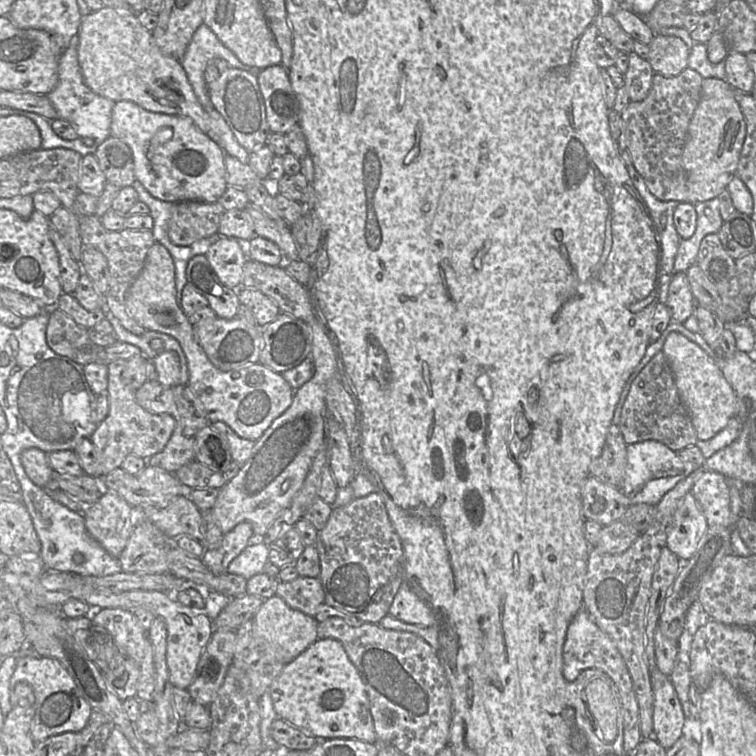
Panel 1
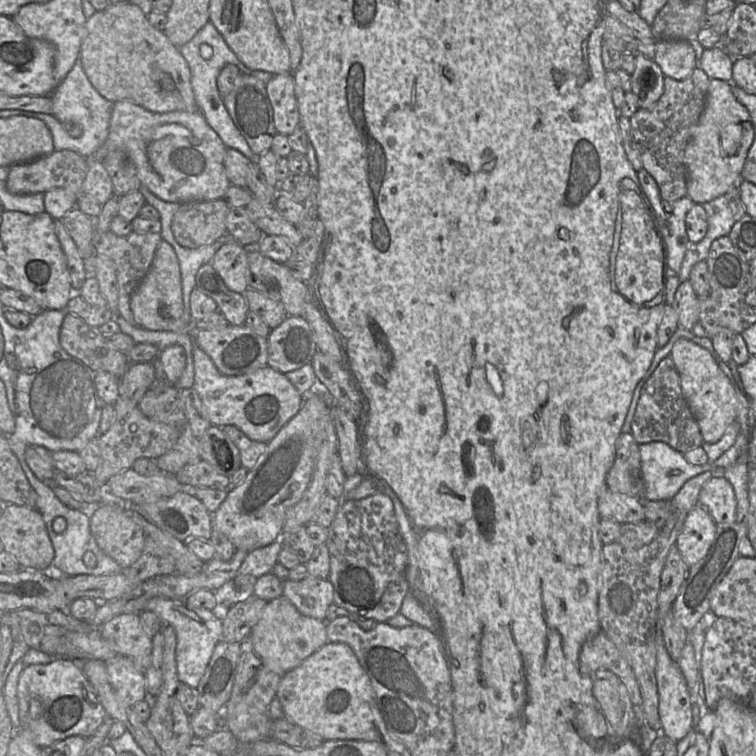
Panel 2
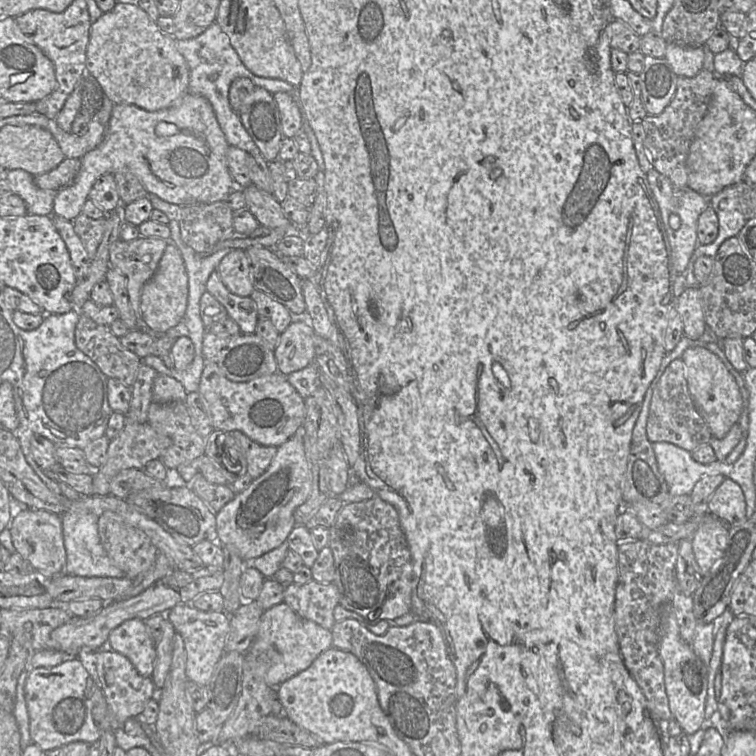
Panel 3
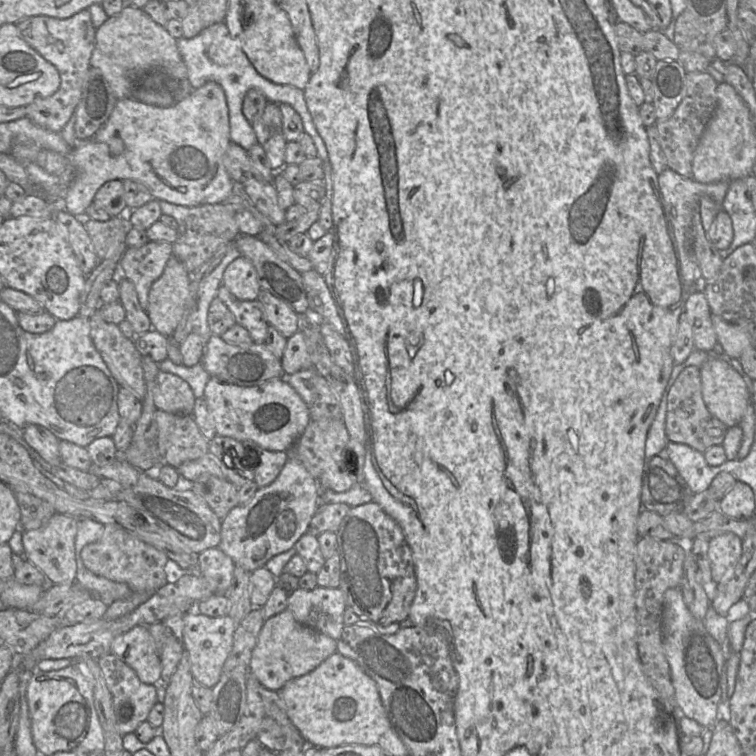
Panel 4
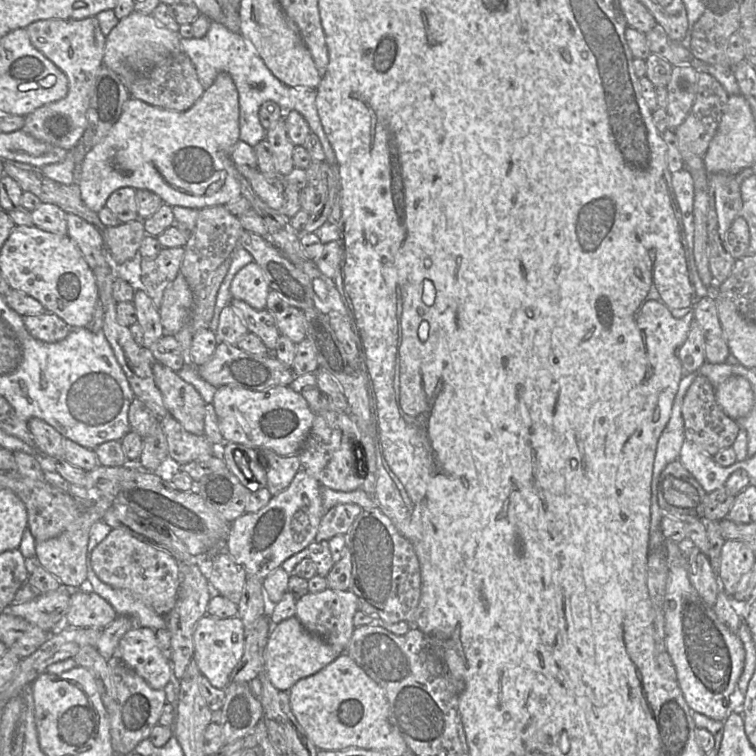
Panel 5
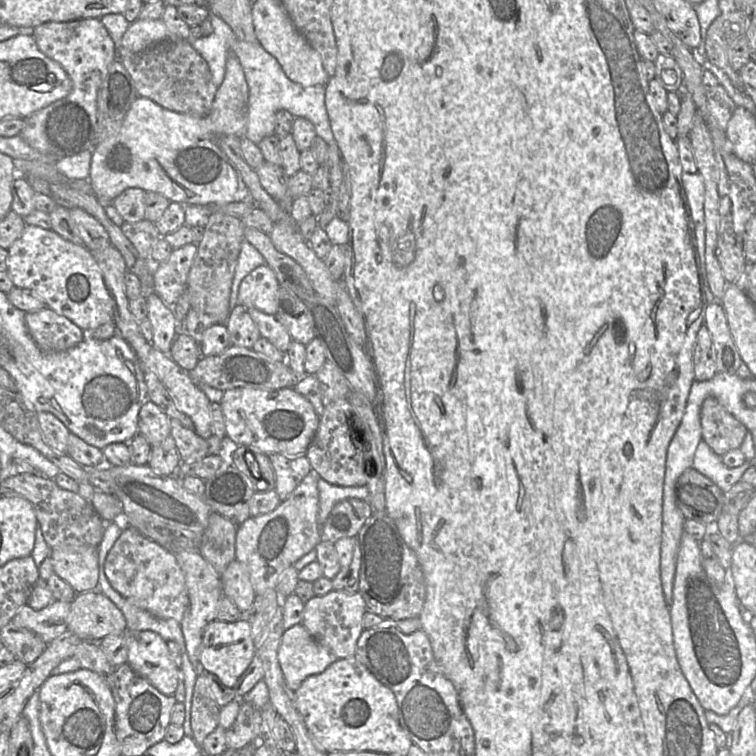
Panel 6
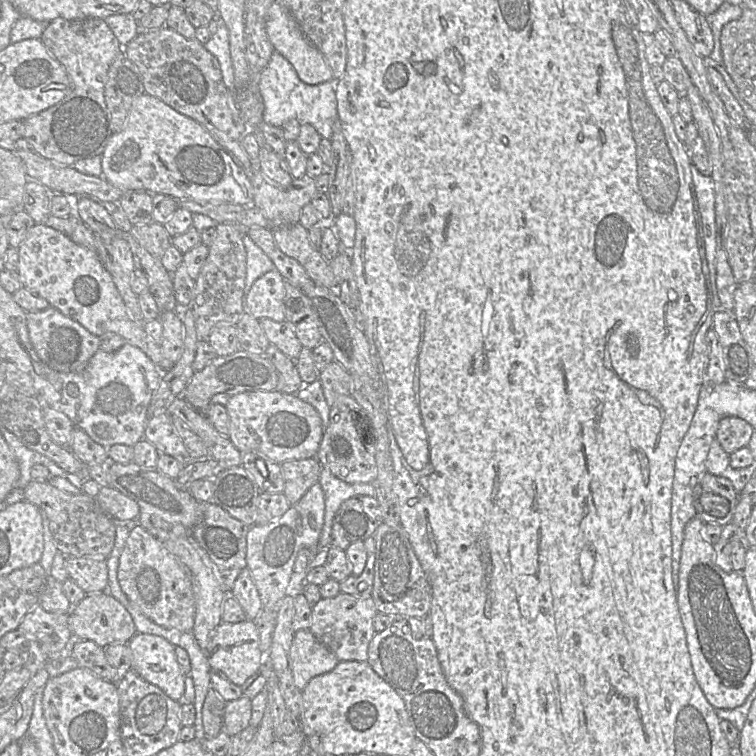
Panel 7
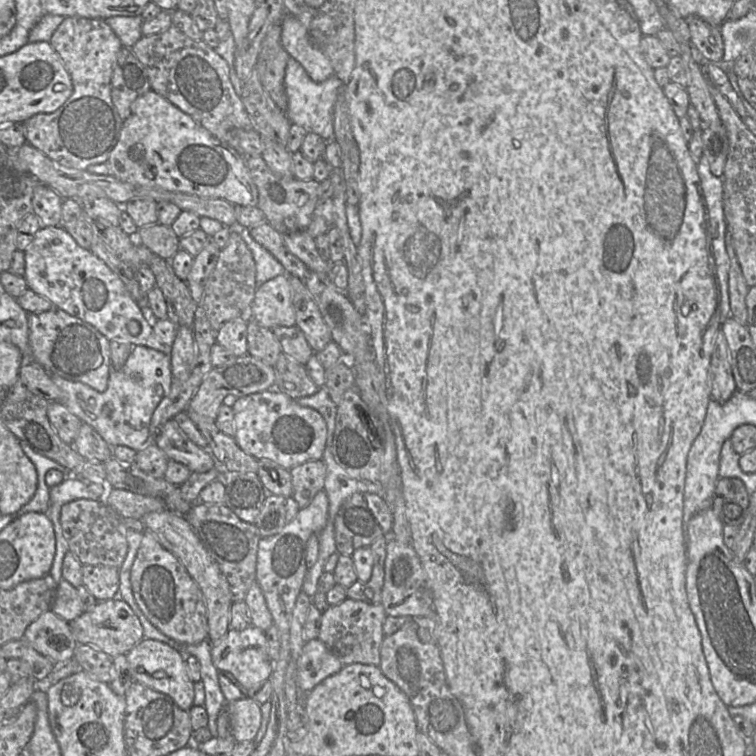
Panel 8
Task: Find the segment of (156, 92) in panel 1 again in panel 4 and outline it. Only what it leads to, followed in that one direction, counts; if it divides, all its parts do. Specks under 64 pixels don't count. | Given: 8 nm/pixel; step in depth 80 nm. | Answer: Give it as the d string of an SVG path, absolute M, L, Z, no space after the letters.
M126 5L116 16L109 17L96 29L95 47L90 59L91 67L101 72L118 100L133 97L133 89L139 81L154 70L160 70L176 79L188 78L187 67L177 47L177 39L144 11Z

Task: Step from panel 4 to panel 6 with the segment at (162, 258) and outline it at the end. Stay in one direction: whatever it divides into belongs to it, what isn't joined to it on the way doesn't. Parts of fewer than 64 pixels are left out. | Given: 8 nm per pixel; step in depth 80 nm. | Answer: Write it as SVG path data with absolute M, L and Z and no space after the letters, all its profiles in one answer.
M193 227L194 242L180 248L173 248L170 256L156 264L154 278L154 294L167 306L173 306L180 296L187 291L187 279L194 257L197 243L203 235L204 227Z

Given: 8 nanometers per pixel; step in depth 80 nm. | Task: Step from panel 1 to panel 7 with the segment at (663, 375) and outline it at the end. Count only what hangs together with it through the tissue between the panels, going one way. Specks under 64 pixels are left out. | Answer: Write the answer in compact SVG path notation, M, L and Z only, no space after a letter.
M724 417L719 422L716 441L725 452L732 454L748 446L753 431L753 427L742 419Z

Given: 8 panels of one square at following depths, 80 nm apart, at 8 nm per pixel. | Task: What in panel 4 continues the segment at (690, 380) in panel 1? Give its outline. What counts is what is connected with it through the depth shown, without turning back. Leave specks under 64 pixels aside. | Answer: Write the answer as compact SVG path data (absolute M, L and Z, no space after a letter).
M711 354L700 367L700 378L709 412L728 428L739 425L749 404L749 393L725 355Z

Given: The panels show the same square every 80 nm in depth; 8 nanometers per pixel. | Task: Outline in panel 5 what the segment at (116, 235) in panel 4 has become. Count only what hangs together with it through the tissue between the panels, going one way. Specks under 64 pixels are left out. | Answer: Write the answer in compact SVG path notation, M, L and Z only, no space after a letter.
M141 219L120 222L117 226L107 226L101 233L107 251L117 264L140 254L141 241L147 234Z

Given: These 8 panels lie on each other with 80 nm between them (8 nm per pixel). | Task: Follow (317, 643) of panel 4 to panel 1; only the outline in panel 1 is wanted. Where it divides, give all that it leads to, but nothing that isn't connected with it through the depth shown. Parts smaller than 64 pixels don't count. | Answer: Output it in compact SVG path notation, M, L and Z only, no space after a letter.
M275 595L264 600L252 620L252 629L253 633L272 646L276 659L286 665L318 640L318 624L314 617L292 609L282 598Z

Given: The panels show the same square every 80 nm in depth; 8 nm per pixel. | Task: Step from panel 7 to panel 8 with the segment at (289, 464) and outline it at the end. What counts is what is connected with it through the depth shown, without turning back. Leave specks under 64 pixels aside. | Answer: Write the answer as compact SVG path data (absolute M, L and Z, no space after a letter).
M322 460L305 462L290 471L292 498L299 507L307 507L319 491L323 491L327 467Z

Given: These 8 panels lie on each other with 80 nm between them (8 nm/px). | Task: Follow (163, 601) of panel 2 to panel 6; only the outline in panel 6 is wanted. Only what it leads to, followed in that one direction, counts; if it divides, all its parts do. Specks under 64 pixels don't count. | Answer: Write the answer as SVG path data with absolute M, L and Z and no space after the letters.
M245 617L235 622L210 622L202 636L198 661L203 667L203 674L213 678L226 687L233 687L248 669L256 648L251 636L251 625Z

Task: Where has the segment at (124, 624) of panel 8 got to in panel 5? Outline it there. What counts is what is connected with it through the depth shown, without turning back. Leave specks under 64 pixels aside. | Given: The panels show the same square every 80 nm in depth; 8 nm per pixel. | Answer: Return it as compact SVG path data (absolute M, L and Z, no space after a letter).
M78 589L71 592L65 625L103 630L117 616L114 608L101 596L88 589Z

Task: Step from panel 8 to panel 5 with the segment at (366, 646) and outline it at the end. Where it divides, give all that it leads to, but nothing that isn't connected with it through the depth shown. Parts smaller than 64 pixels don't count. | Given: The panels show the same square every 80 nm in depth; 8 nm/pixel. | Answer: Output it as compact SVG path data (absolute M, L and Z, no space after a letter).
M326 588L298 598L295 617L308 632L321 638L339 653L344 653L355 629L353 618L357 610L357 598L353 592Z

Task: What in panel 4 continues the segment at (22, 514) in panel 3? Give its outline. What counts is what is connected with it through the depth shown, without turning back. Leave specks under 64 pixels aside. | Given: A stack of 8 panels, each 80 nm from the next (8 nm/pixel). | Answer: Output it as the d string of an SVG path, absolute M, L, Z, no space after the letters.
M56 513L39 529L21 530L24 558L41 570L51 584L76 582L75 538L78 530L78 519Z

